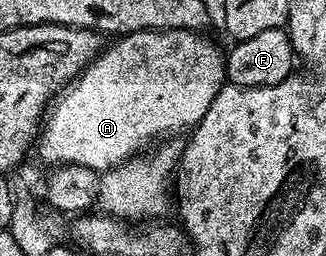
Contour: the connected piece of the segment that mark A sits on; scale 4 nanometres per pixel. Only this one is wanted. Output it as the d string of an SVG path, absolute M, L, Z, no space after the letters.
M185 29L133 31L116 38L119 40L112 47L104 46L78 79L60 91L50 104L37 140L40 157L50 165L72 163L102 173L146 152L156 141L175 137L171 135L186 127L198 128L201 117L213 105L213 97L227 83L224 52L203 37Z

